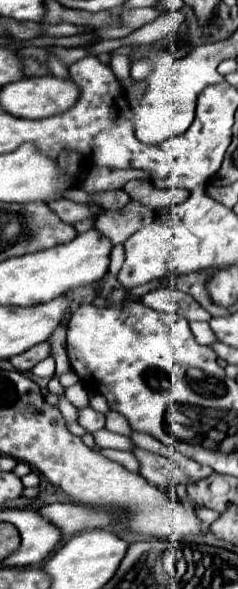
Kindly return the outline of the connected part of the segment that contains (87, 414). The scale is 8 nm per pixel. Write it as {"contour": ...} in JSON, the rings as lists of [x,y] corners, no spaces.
{"contour":[[[86,406],[86,408],[80,410],[80,420],[78,420],[78,424],[84,426],[88,432],[96,432],[96,430],[104,428],[104,420],[106,420],[104,414],[100,414],[100,412],[96,412],[94,408]]]}

